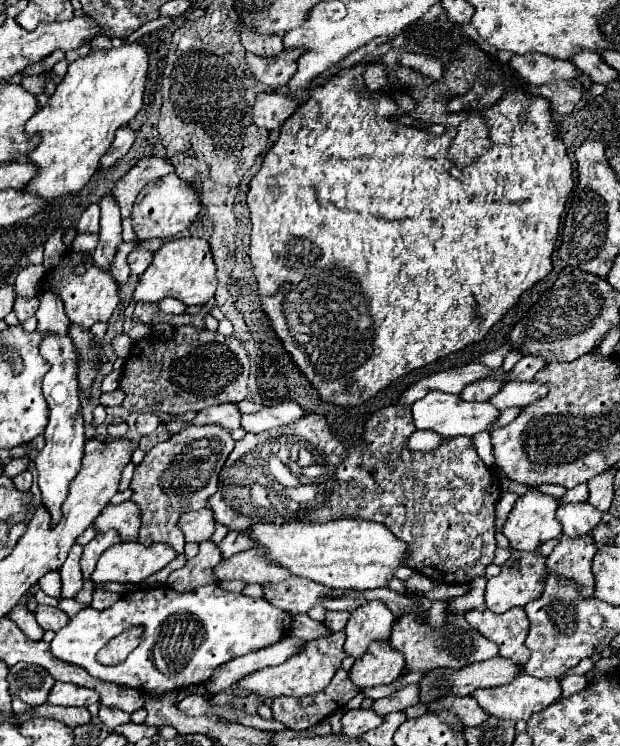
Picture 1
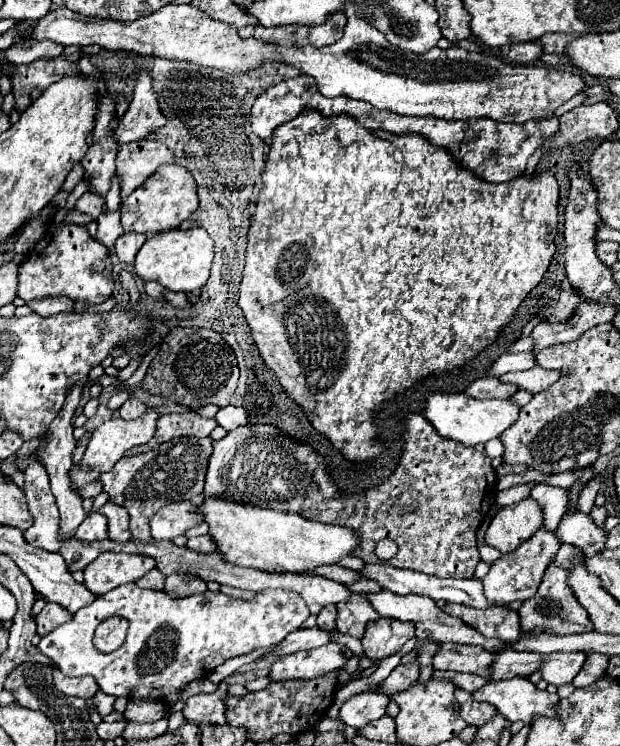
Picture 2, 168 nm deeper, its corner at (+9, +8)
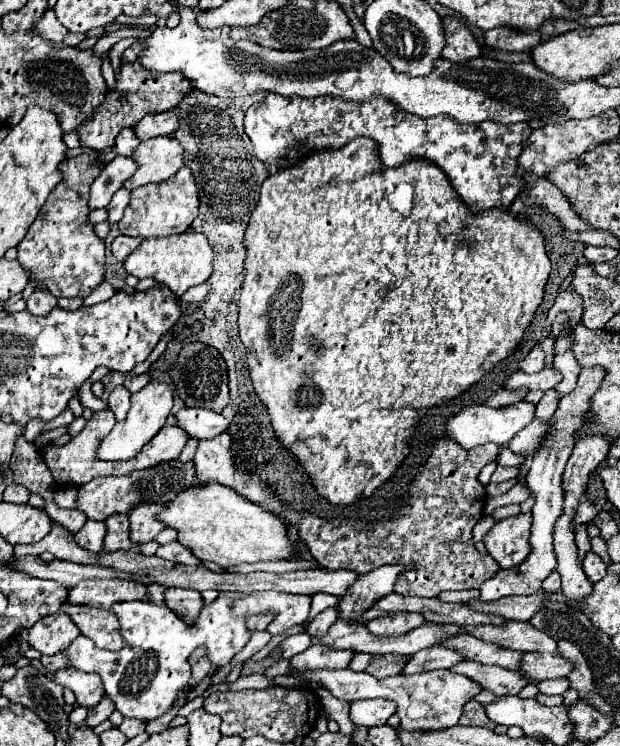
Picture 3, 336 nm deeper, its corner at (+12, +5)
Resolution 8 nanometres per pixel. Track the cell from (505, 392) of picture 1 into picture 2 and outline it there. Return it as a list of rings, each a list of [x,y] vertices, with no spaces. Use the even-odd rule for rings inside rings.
[[[535,365],[533,369],[527,369],[527,371],[505,373],[499,379],[501,379],[501,383],[515,383],[519,389],[525,389],[525,391],[531,391],[531,393],[539,393],[539,391],[547,389],[549,385],[553,385],[559,379],[559,371],[543,369],[543,367]]]

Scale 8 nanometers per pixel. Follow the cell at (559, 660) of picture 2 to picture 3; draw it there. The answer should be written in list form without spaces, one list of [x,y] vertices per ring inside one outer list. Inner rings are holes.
[[[556,678],[556,680],[538,682],[538,688],[540,688],[542,694],[564,694],[568,686],[570,686],[568,678]]]

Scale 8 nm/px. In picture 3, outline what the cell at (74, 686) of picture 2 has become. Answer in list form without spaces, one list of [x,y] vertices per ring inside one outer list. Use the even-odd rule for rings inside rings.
[[[72,666],[62,668],[54,674],[56,684],[70,688],[76,696],[76,704],[78,706],[86,706],[92,708],[100,702],[100,698],[104,696],[104,688],[102,688],[102,680],[98,674],[88,674],[88,672],[80,672],[74,670]]]

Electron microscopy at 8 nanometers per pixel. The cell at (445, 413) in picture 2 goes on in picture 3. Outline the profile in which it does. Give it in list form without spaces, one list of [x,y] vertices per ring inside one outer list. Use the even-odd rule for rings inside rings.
[[[518,402],[516,406],[506,406],[506,408],[472,404],[466,408],[460,408],[458,414],[452,414],[446,418],[446,432],[454,442],[464,446],[466,450],[480,444],[488,444],[488,442],[502,446],[502,444],[508,444],[514,438],[514,434],[520,432],[528,422],[532,422],[532,418],[534,418],[534,404],[528,404],[528,402]]]

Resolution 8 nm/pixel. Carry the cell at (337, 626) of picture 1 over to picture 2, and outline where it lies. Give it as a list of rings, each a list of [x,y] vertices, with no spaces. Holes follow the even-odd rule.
[[[327,605],[327,607],[323,607],[323,611],[321,611],[319,617],[317,617],[317,627],[319,627],[319,629],[325,629],[325,631],[335,629],[335,617],[337,617],[335,605]]]

